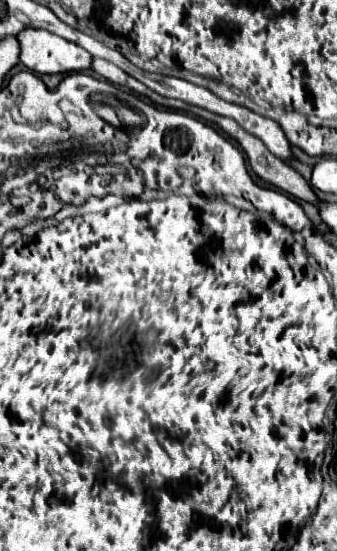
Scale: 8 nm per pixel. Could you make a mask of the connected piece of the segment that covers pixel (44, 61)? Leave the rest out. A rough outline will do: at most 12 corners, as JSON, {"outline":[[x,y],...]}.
{"outline":[[46,30],[16,36],[38,74],[88,70],[92,56]]}

